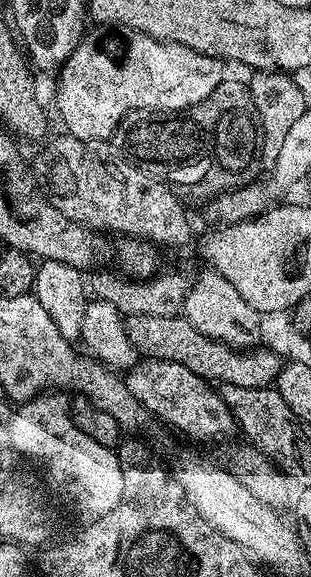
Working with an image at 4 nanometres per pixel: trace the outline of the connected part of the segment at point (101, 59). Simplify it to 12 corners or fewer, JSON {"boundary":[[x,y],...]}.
{"boundary":[[95,26],[57,73],[66,135],[191,107],[224,61]]}

